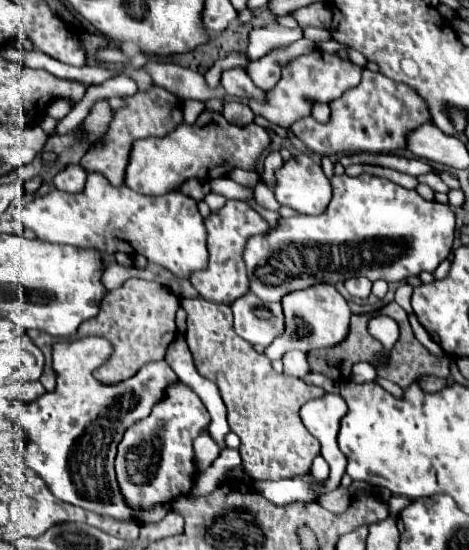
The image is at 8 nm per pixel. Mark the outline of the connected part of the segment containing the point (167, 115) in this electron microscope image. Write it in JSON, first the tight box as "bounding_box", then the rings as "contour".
{"bounding_box":[81,86,183,186],"contour":[[[153,86],[149,92],[137,92],[135,96],[125,98],[127,106],[121,110],[115,110],[115,118],[107,130],[107,134],[97,142],[91,150],[85,152],[81,158],[81,166],[85,172],[99,172],[103,174],[111,186],[121,186],[125,178],[125,168],[131,152],[131,144],[137,138],[149,138],[149,136],[167,136],[175,126],[183,122],[183,110],[181,110],[181,100],[169,94],[167,90]]]}

